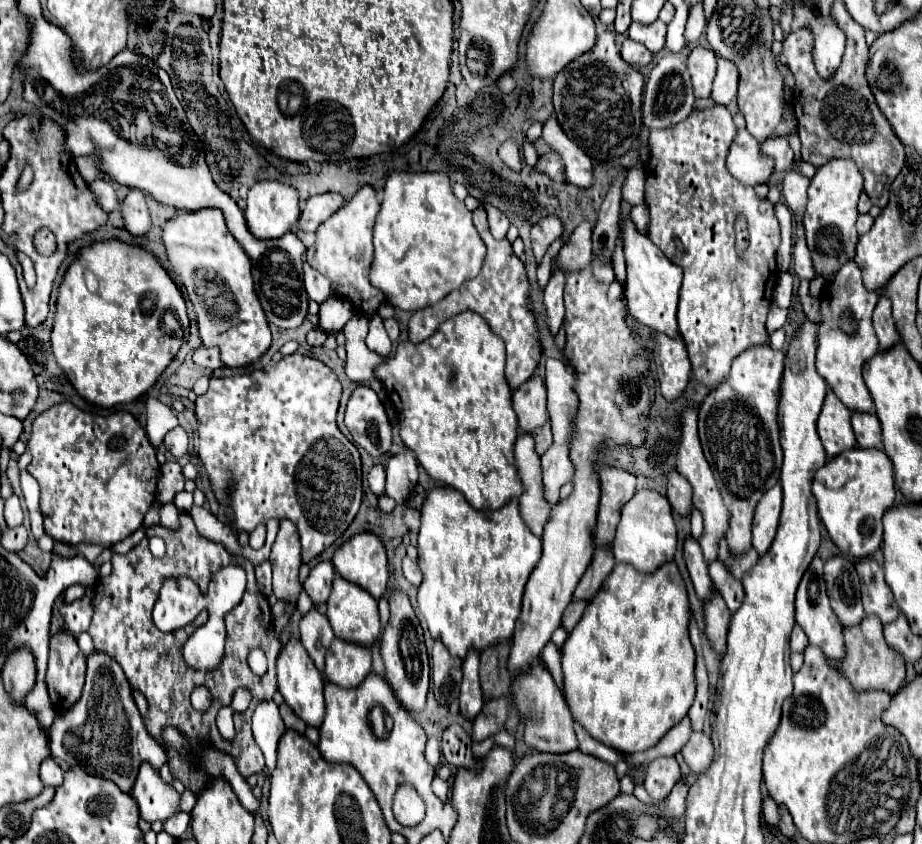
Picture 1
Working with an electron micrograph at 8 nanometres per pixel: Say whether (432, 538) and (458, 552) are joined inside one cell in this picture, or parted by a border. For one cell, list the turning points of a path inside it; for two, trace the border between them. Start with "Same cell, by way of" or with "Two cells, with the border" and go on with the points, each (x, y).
Same cell, by way of (447, 550)

